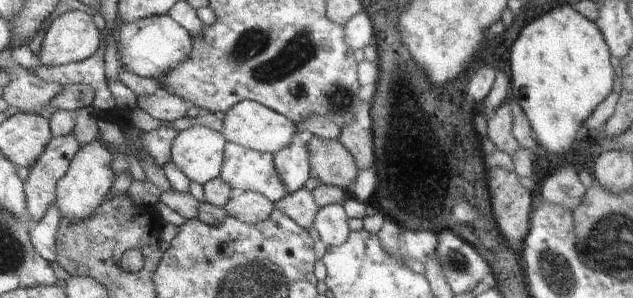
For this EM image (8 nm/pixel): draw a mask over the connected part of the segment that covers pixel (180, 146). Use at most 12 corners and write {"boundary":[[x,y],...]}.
{"boundary":[[204,125],[182,130],[171,161],[191,182],[223,172],[227,138]]}

